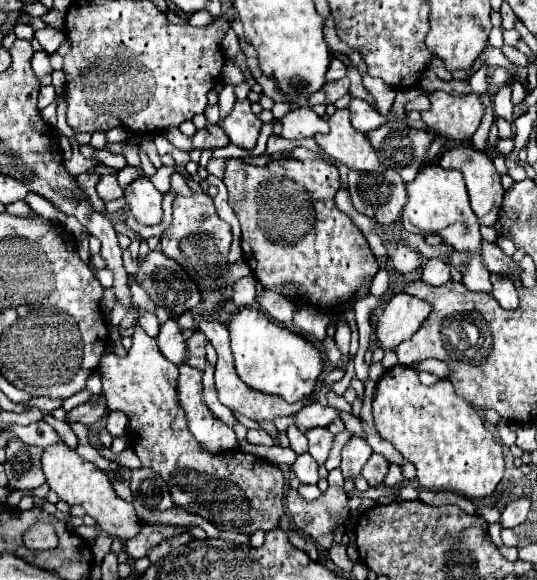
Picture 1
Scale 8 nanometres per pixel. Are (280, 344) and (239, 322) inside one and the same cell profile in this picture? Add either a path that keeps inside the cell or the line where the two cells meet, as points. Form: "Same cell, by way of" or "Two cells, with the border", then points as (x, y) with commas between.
Same cell, by way of (260, 336)

